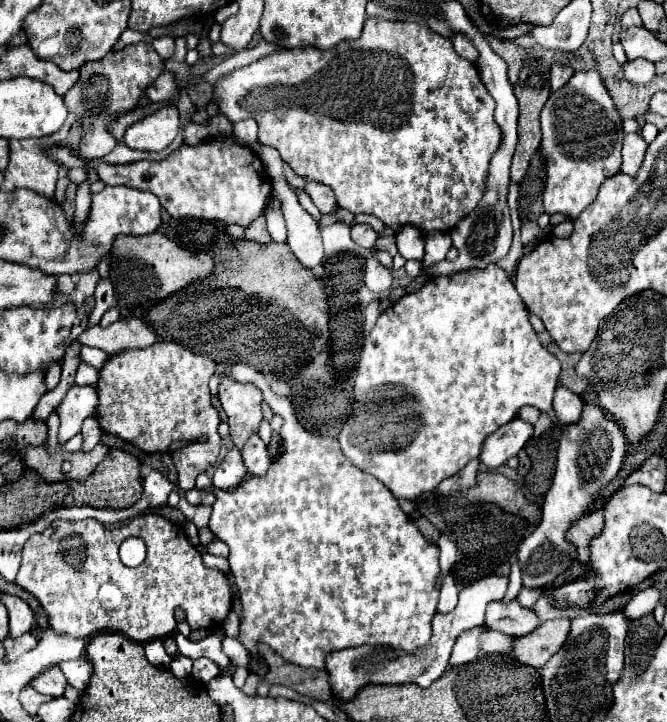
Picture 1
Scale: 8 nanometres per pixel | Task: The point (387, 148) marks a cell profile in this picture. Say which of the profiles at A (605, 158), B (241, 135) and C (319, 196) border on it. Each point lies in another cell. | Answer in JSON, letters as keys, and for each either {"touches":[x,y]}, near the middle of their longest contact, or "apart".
{"A":"apart","B":{"touches":[253,120]},"C":{"touches":[328,187]}}

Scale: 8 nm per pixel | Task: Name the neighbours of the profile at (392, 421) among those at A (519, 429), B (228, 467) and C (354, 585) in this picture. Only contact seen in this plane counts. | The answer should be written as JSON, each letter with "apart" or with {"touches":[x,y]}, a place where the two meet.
{"A":{"touches":[491,435]},"B":"apart","C":{"touches":[363,470]}}

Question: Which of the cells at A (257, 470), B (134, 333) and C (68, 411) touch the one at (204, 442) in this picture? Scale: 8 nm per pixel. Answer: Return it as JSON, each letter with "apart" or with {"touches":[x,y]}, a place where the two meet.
{"A":"apart","B":{"touches":[134,348]},"C":{"touches":[96,400]}}

